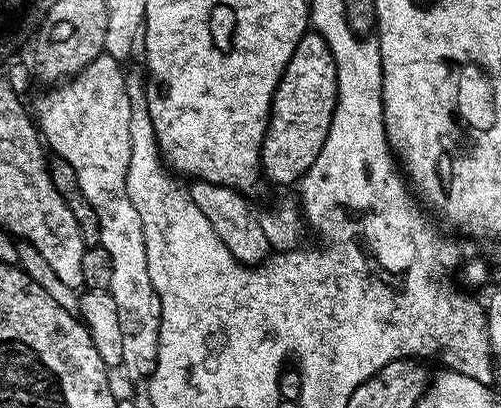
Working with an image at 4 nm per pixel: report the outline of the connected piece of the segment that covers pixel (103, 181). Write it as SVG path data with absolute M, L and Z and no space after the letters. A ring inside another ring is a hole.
M110 56L93 61L91 74L85 82L72 84L70 95L57 95L49 106L56 104L53 110L39 110L38 129L47 148L74 167L78 175L79 196L88 200L100 224L98 243L110 254L110 264L114 266L107 290L118 306L122 369L134 380L143 382L152 376L158 359L162 307L154 291L154 283L150 283L142 219L138 219L138 211L134 203L130 203L130 195L126 191L126 171L130 167L130 95L124 82L125 70L120 67L121 62ZM80 100L88 107L88 135L82 135L80 129L74 127Z

